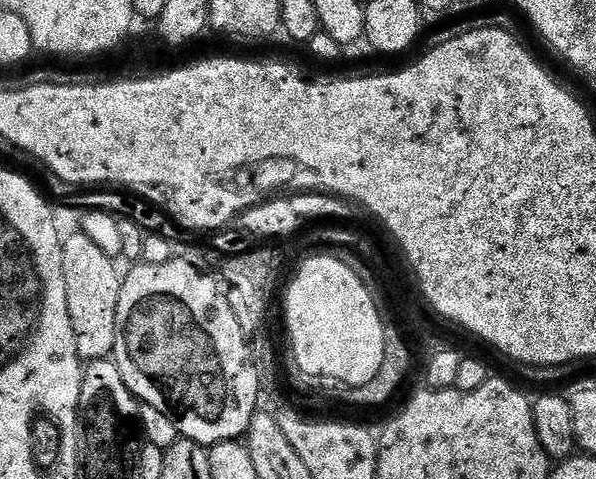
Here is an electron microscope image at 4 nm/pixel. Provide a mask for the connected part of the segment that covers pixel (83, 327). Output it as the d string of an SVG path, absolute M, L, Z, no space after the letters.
M79 230L72 236L62 237L62 256L61 294L63 290L63 300L67 303L66 323L75 335L75 351L83 362L110 357L115 351L115 319L121 283L121 272L115 269L116 261Z

